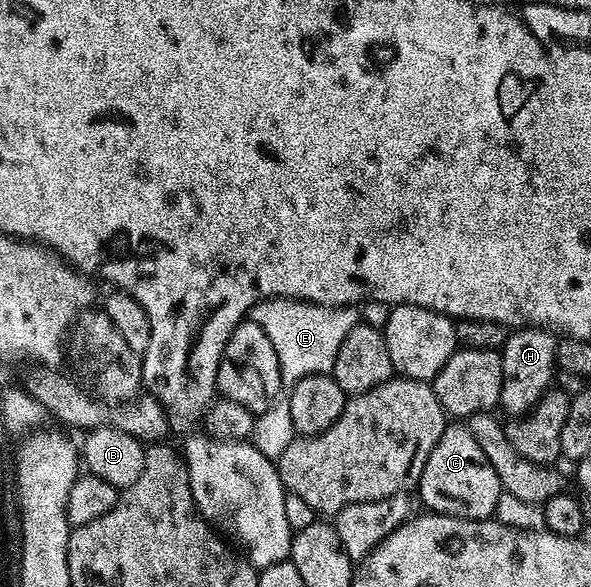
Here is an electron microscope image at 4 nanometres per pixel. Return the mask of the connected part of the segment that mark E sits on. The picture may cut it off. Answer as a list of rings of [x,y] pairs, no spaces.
[[[263,299],[253,305],[249,319],[265,329],[273,345],[273,353],[277,353],[280,384],[289,389],[294,383],[301,381],[301,377],[331,372],[337,349],[341,349],[341,341],[349,337],[349,329],[361,322],[361,311],[355,305],[326,307],[306,303],[304,299]]]

